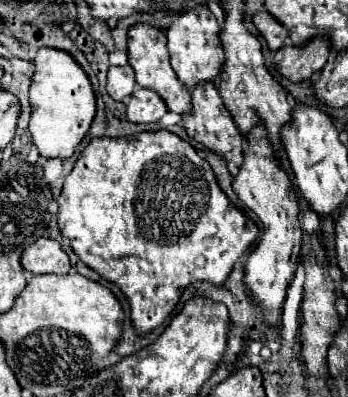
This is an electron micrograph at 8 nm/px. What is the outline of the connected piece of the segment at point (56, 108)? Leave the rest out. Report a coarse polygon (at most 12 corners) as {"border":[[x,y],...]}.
{"border":[[39,48],[29,130],[43,158],[69,158],[97,104],[89,76]]}

